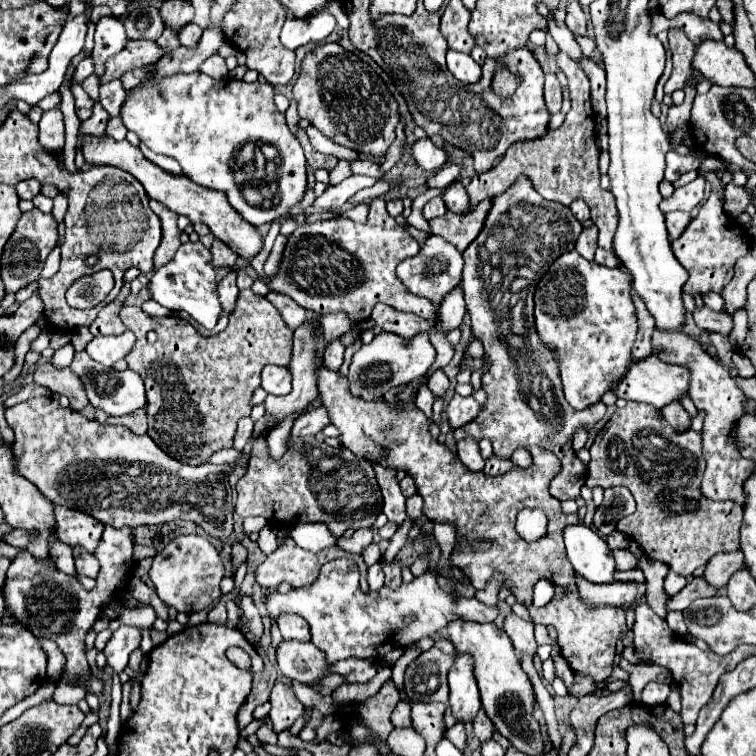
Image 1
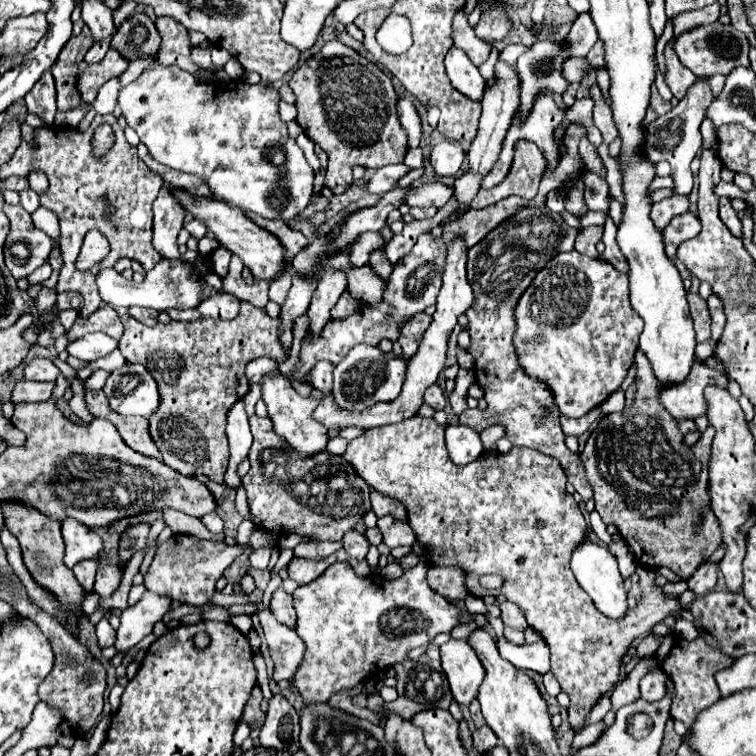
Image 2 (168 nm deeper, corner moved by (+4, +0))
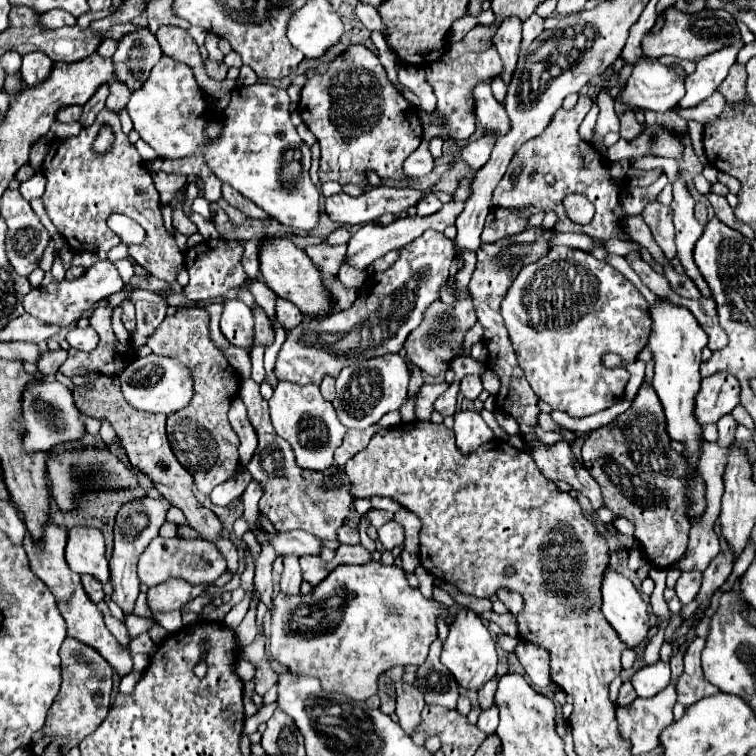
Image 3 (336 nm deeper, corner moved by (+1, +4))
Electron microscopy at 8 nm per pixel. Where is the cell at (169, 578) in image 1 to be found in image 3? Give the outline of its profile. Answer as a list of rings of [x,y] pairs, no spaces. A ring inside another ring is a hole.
[[[162,538],[150,542],[150,546],[138,558],[138,578],[142,584],[156,586],[168,578],[184,578],[190,584],[212,584],[226,570],[226,558],[218,554],[212,542],[200,538]]]

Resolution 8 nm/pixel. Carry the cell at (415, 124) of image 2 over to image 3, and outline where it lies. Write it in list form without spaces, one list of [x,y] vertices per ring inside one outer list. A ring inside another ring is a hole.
[[[494,48],[482,52],[482,54],[474,54],[468,52],[464,56],[458,56],[456,60],[450,60],[448,56],[438,58],[436,62],[430,62],[426,66],[426,80],[432,86],[436,98],[438,98],[438,108],[434,114],[420,114],[420,120],[424,124],[424,128],[430,124],[430,120],[434,116],[446,116],[446,128],[450,130],[450,139],[443,143],[443,155],[452,152],[450,146],[457,145],[462,140],[468,140],[474,132],[476,132],[476,116],[474,116],[474,84],[480,82],[492,82],[494,78],[498,78],[502,74],[502,60],[498,56],[498,52]]]

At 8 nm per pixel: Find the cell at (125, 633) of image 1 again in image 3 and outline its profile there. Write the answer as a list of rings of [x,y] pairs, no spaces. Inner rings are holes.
[[[170,578],[158,586],[152,586],[148,590],[148,606],[154,612],[170,612],[170,610],[182,610],[182,606],[198,596],[208,588],[208,584],[192,586],[182,578]]]

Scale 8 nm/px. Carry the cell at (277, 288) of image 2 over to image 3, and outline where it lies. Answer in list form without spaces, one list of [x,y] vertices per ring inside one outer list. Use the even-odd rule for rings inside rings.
[[[278,298],[276,302],[276,320],[280,322],[280,326],[284,330],[292,330],[296,328],[300,322],[302,322],[302,312],[298,312],[298,308],[294,308],[288,300],[282,300]]]

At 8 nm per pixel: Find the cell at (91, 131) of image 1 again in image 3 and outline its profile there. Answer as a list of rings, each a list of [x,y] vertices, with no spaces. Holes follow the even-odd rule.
[[[102,84],[102,88],[98,88],[98,92],[94,92],[94,96],[84,104],[84,108],[82,108],[82,118],[80,118],[80,124],[82,124],[82,126],[94,124],[98,112],[104,110],[106,98],[108,98],[108,86],[110,86],[110,84]]]

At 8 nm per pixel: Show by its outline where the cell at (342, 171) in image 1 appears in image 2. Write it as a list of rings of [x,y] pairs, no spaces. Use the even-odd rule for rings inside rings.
[[[331,40],[317,56],[311,56],[295,70],[289,86],[297,96],[299,126],[329,156],[325,186],[331,188],[333,194],[341,194],[353,182],[351,168],[357,164],[365,168],[383,168],[403,162],[407,154],[407,136],[397,120],[393,82],[367,58]]]

